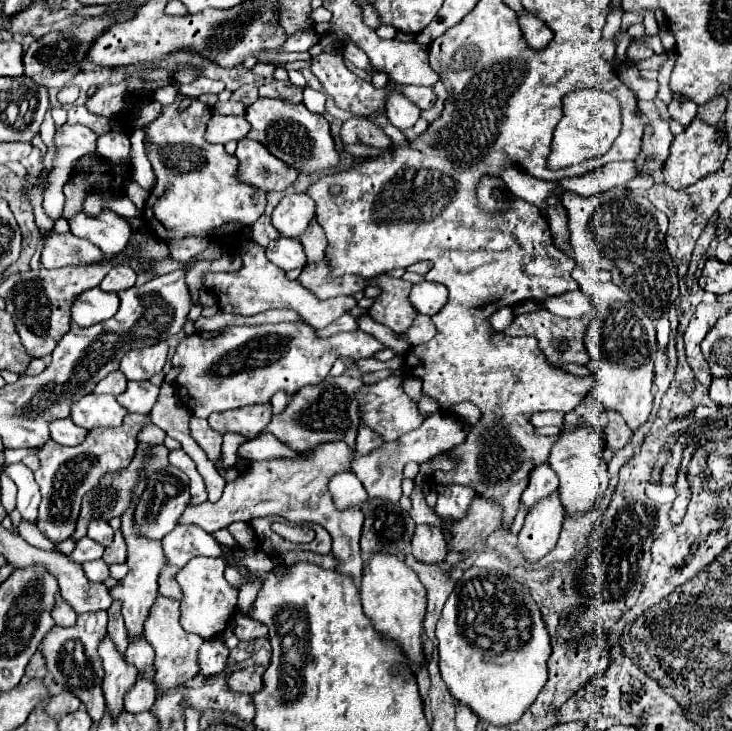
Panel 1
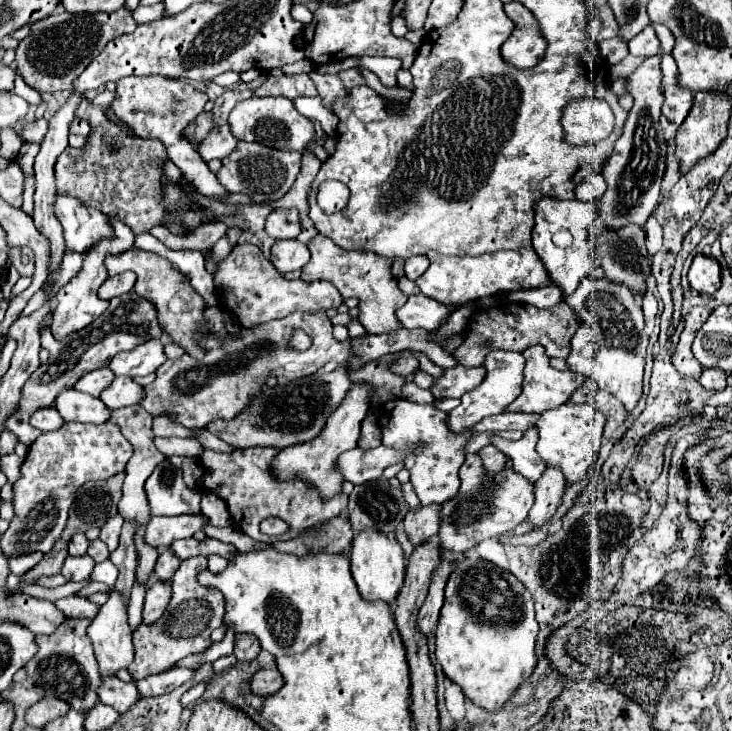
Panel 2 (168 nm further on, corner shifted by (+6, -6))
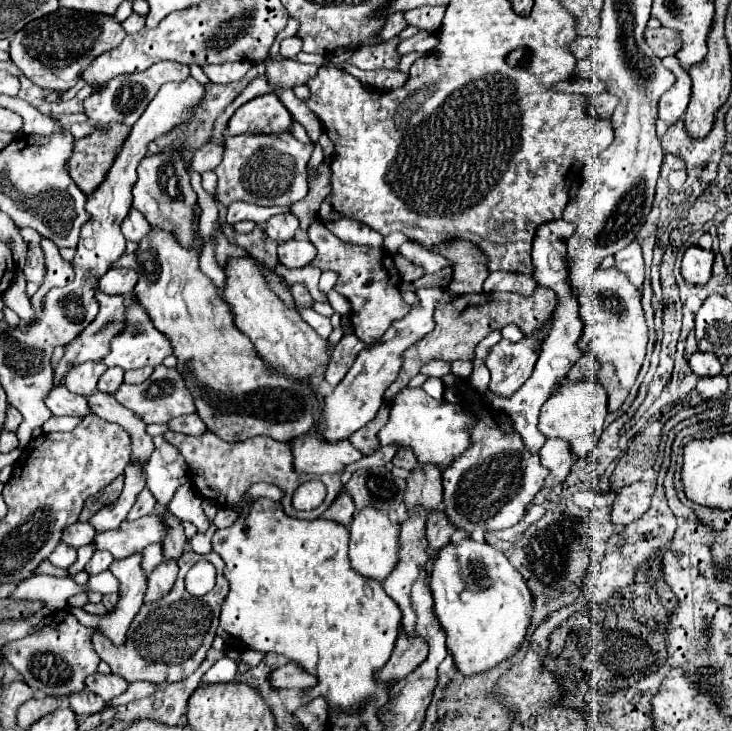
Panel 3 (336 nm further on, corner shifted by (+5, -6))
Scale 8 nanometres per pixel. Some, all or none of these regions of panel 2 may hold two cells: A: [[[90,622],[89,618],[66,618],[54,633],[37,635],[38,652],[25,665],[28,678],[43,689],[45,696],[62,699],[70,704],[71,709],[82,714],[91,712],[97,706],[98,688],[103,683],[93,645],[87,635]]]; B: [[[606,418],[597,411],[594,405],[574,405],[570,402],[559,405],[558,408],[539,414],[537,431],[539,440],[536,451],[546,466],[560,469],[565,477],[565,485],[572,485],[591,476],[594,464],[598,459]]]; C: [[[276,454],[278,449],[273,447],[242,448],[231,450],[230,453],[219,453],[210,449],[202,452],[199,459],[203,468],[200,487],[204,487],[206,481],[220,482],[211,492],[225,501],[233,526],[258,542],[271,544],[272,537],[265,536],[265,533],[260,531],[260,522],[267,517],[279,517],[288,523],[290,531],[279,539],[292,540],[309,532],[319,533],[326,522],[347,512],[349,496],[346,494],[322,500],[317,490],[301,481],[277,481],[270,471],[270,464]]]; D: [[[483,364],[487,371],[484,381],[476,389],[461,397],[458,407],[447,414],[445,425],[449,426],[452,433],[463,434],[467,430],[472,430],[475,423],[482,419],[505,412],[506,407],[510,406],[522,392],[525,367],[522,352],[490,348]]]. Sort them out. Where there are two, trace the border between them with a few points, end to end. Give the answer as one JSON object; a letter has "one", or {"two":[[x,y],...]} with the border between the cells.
{"A":"one","B":"one","C":"one","D":"one"}

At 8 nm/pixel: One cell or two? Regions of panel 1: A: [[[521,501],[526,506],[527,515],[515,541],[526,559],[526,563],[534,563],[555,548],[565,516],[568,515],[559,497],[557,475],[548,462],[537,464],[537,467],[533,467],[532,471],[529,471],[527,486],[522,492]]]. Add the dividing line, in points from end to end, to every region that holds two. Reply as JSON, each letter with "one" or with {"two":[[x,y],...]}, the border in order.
{"A":{"two":[[558,490],[556,489],[542,496],[528,510]]}}

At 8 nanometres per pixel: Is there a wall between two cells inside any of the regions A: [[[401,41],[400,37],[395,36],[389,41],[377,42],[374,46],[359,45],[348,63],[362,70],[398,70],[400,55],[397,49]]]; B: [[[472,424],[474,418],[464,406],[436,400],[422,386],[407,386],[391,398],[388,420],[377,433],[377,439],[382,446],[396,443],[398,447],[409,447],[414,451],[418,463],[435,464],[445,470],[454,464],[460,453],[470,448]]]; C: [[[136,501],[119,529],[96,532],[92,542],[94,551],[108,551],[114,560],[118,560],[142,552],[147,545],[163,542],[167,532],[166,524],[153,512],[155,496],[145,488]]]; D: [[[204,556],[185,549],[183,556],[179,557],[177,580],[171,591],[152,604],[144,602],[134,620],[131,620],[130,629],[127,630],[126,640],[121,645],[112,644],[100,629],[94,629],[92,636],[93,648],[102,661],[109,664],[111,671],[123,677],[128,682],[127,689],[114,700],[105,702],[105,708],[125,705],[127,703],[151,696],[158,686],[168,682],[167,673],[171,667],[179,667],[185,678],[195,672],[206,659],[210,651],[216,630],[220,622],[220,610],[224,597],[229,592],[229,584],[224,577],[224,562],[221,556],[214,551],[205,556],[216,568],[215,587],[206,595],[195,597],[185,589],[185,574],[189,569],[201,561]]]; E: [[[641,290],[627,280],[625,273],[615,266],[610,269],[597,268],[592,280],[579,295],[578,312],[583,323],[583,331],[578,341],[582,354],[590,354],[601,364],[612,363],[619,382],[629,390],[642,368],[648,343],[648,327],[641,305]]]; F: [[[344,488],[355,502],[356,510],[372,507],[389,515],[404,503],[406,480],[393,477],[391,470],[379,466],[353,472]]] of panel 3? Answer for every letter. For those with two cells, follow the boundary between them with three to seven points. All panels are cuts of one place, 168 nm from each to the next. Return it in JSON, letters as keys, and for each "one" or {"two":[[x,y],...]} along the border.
{"A":"one","B":"one","C":{"two":[[153,514],[146,514],[135,519],[126,520]]},"D":{"two":[[128,682],[147,680],[158,685]]},"E":"one","F":"one"}

